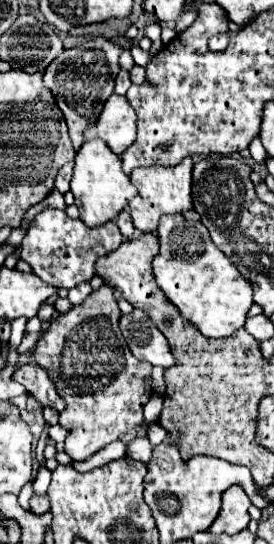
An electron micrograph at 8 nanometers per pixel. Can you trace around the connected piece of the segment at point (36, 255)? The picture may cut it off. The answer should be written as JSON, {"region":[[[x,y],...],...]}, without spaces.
{"region":[[[45,209],[33,219],[27,237],[21,243],[21,259],[29,263],[31,271],[45,283],[73,289],[83,281],[91,281],[97,259],[113,253],[121,243],[123,237],[113,221],[92,228],[83,225],[79,219],[71,219],[65,211]]]}

